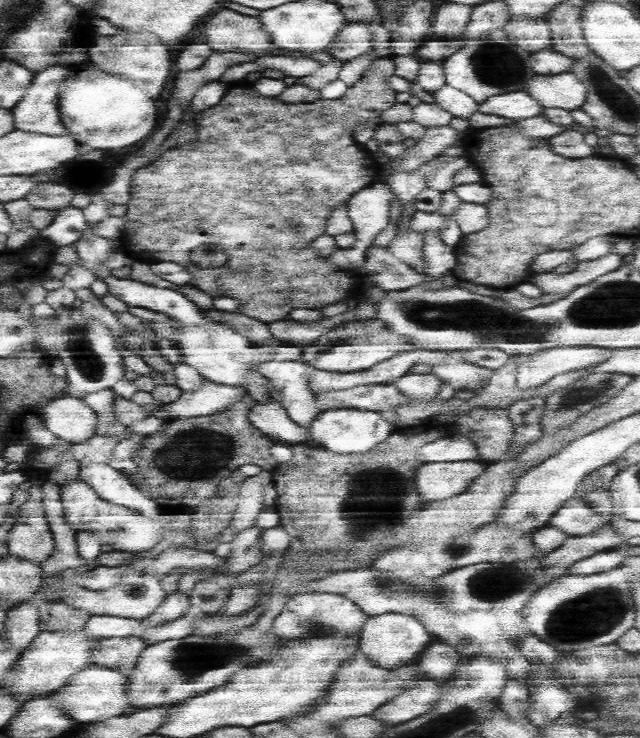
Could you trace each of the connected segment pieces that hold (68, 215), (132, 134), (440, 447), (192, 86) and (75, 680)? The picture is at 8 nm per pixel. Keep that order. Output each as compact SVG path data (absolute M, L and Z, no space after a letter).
M70 206L70 208L64 208L56 214L54 222L40 232L40 238L62 248L62 246L82 240L86 230L90 230L86 214L80 208Z
M92 66L84 78L80 74L74 78L68 78L60 84L60 90L58 90L58 110L64 126L68 128L72 138L76 138L78 144L86 144L98 150L130 146L150 136L152 130L156 128L154 100L156 98L136 88L124 76L106 74L106 72L94 70Z
M452 436L428 442L418 448L418 464L440 464L440 462L464 462L478 456L476 446L466 440L454 440Z
M214 52L202 68L180 72L178 80L176 80L178 104L184 108L184 104L190 102L198 94L200 86L204 86L212 80L218 80L228 70L228 66L234 66L234 64L240 64L240 62L252 62L252 60L256 60L256 56L252 52L250 54L244 54L244 52Z
M88 666L82 672L78 672L76 676L72 676L64 688L56 690L54 694L50 694L50 698L54 698L56 708L64 714L70 716L78 722L100 722L106 720L110 716L120 716L120 714L132 714L138 708L132 708L132 704L128 704L126 700L126 676L122 676L126 672L116 672L112 668L104 668L104 666Z

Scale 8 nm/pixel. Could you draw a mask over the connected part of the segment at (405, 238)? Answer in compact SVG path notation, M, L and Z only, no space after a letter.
M404 230L388 246L398 256L398 260L402 260L402 264L416 270L418 274L422 274L426 270L426 264L424 264L424 236L426 234L420 234L420 232L414 232L414 230Z

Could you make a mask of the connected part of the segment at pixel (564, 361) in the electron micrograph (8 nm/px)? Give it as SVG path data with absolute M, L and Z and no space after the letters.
M584 346L584 348L552 348L538 352L532 356L530 362L522 364L516 374L516 388L530 390L550 382L554 376L596 366L614 354L612 348L598 348L598 346Z

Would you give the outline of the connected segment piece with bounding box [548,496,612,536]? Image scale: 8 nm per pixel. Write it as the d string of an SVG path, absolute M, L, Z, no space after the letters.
M582 498L568 500L548 522L550 526L556 526L570 536L586 536L598 528L602 528L606 522L612 522L610 516L598 514L590 504Z

